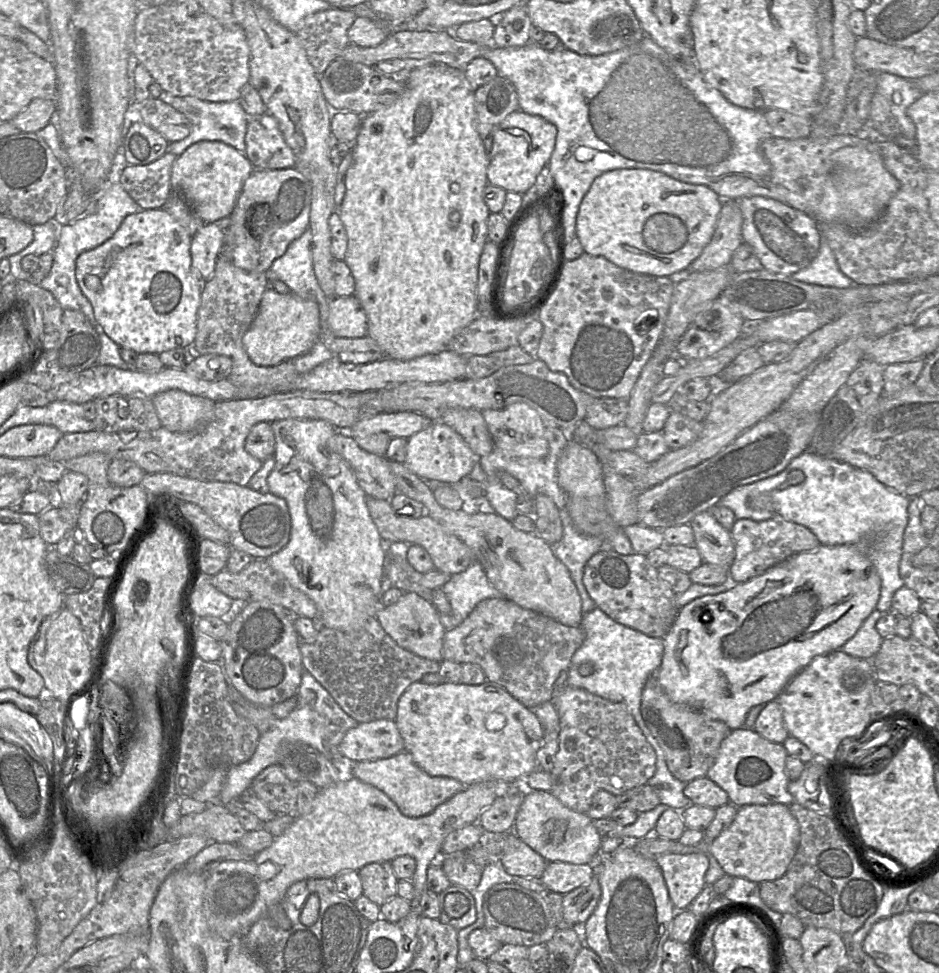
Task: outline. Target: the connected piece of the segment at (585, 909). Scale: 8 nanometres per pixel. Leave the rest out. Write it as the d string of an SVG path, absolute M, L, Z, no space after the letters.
M603 862L593 869L593 877L589 883L563 895L562 915L563 922L567 926L585 923L595 910L602 894L599 883L599 875L602 871Z

